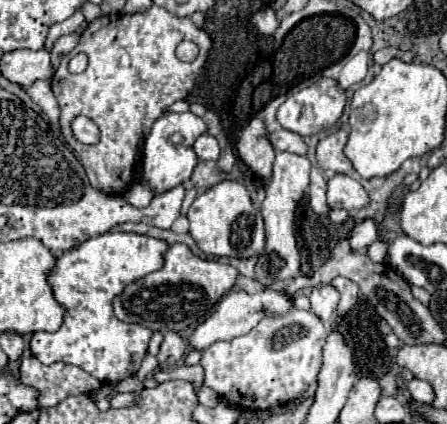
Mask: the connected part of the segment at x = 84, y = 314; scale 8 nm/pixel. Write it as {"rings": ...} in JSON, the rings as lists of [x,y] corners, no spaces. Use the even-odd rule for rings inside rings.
{"rings":[[[104,233],[56,257],[46,279],[56,301],[64,307],[64,321],[56,333],[37,332],[30,341],[32,355],[44,363],[70,363],[94,375],[102,383],[120,383],[136,375],[152,337],[152,331],[140,325],[120,323],[112,313],[112,299],[132,281],[146,277],[162,267],[166,241],[136,233]]]}

